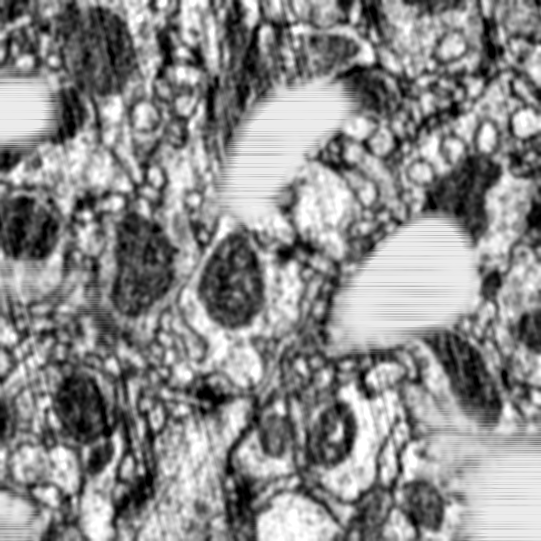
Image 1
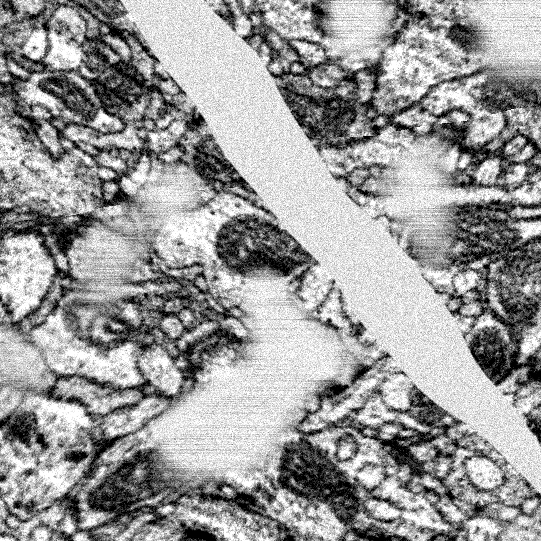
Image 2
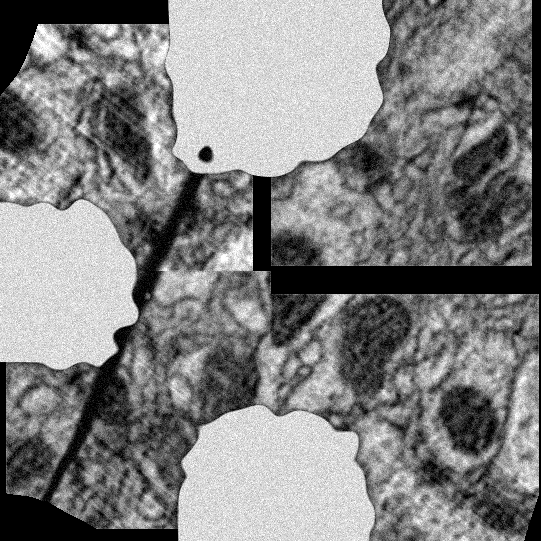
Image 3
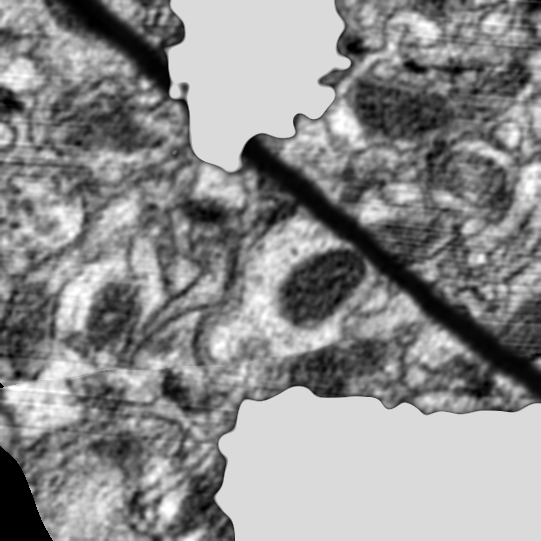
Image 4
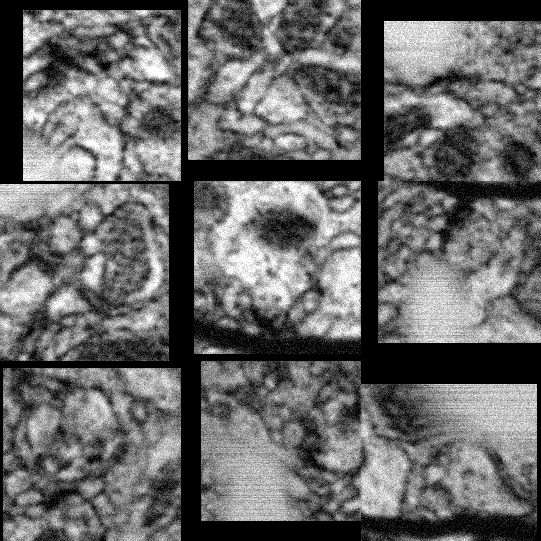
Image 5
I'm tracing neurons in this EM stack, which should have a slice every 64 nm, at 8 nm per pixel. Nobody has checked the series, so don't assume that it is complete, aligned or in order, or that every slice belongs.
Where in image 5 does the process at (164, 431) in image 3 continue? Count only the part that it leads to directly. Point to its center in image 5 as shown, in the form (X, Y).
(131, 268)

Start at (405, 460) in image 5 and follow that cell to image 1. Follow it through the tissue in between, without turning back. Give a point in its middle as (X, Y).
(291, 520)

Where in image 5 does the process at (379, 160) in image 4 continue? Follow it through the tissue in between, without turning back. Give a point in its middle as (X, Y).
(68, 337)

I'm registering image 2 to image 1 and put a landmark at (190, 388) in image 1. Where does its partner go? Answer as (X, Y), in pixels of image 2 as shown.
(128, 196)

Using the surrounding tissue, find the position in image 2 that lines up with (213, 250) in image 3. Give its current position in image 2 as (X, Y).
(241, 314)

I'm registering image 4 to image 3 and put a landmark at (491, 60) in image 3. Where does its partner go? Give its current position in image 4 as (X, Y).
(97, 536)

